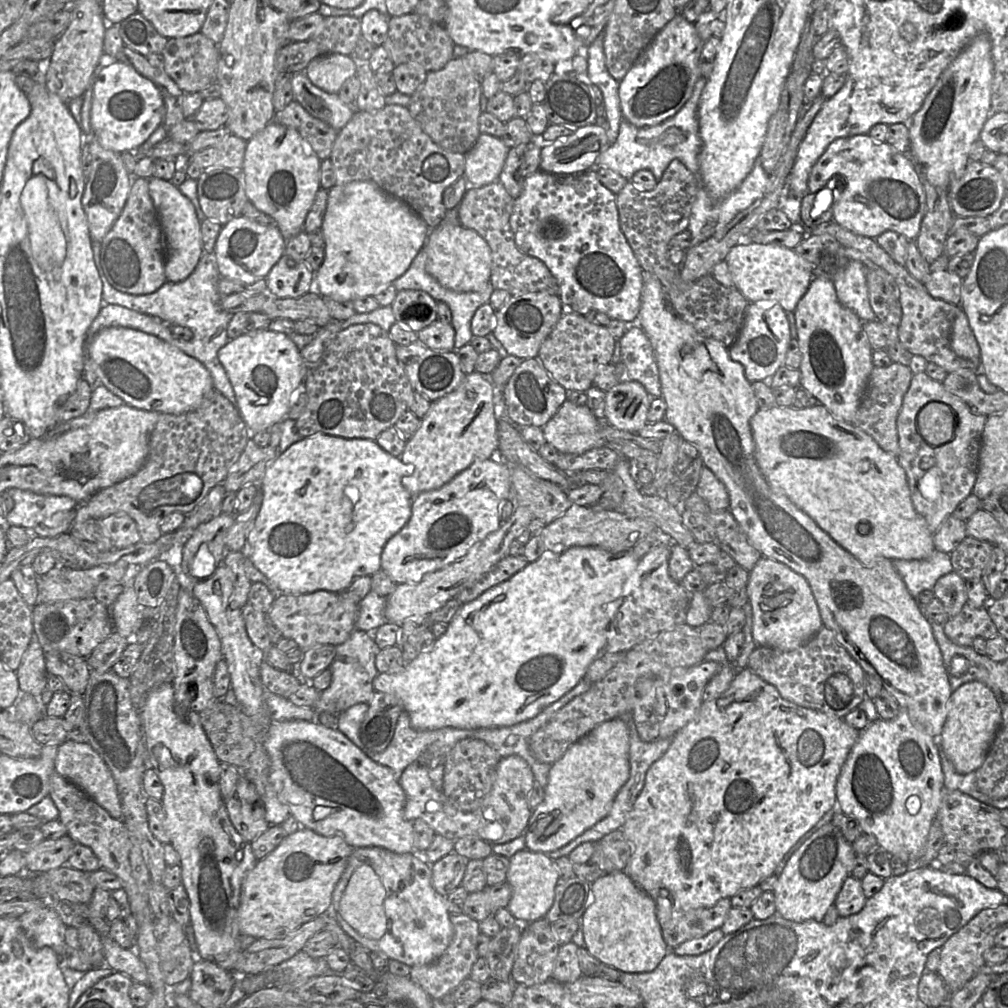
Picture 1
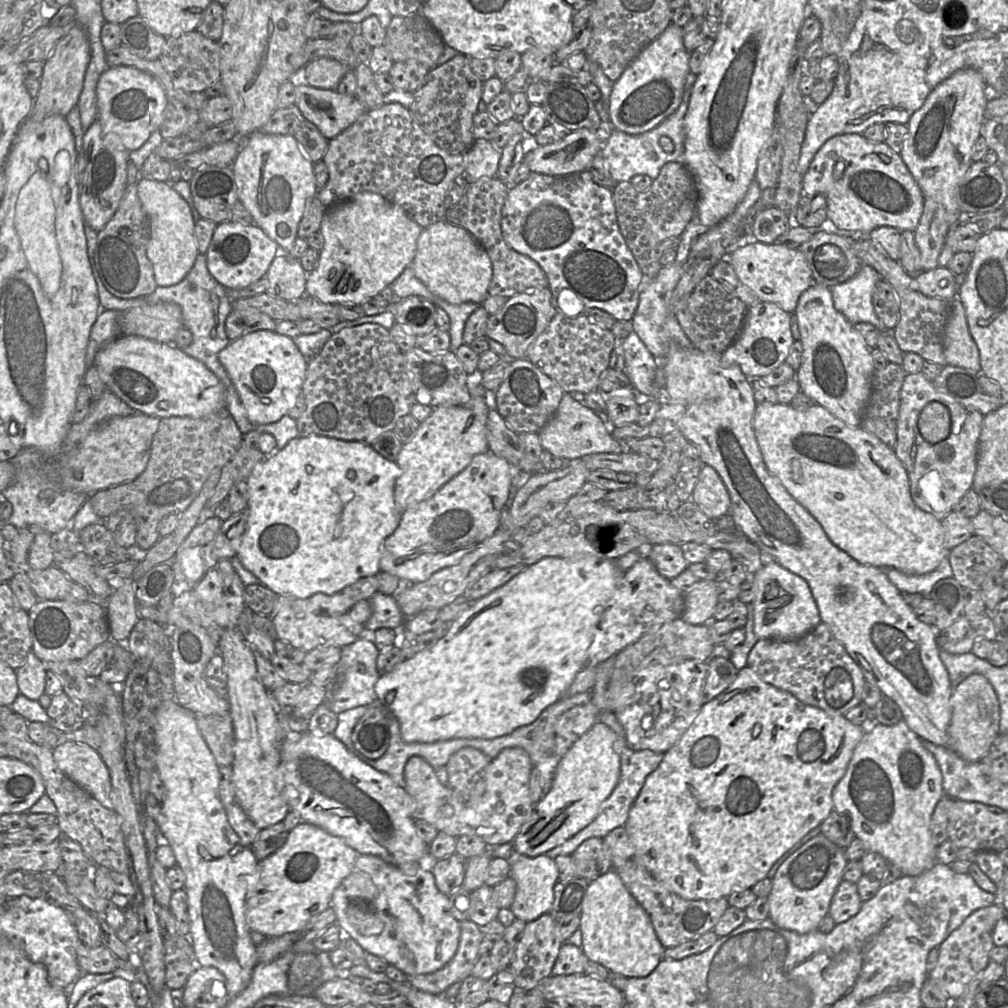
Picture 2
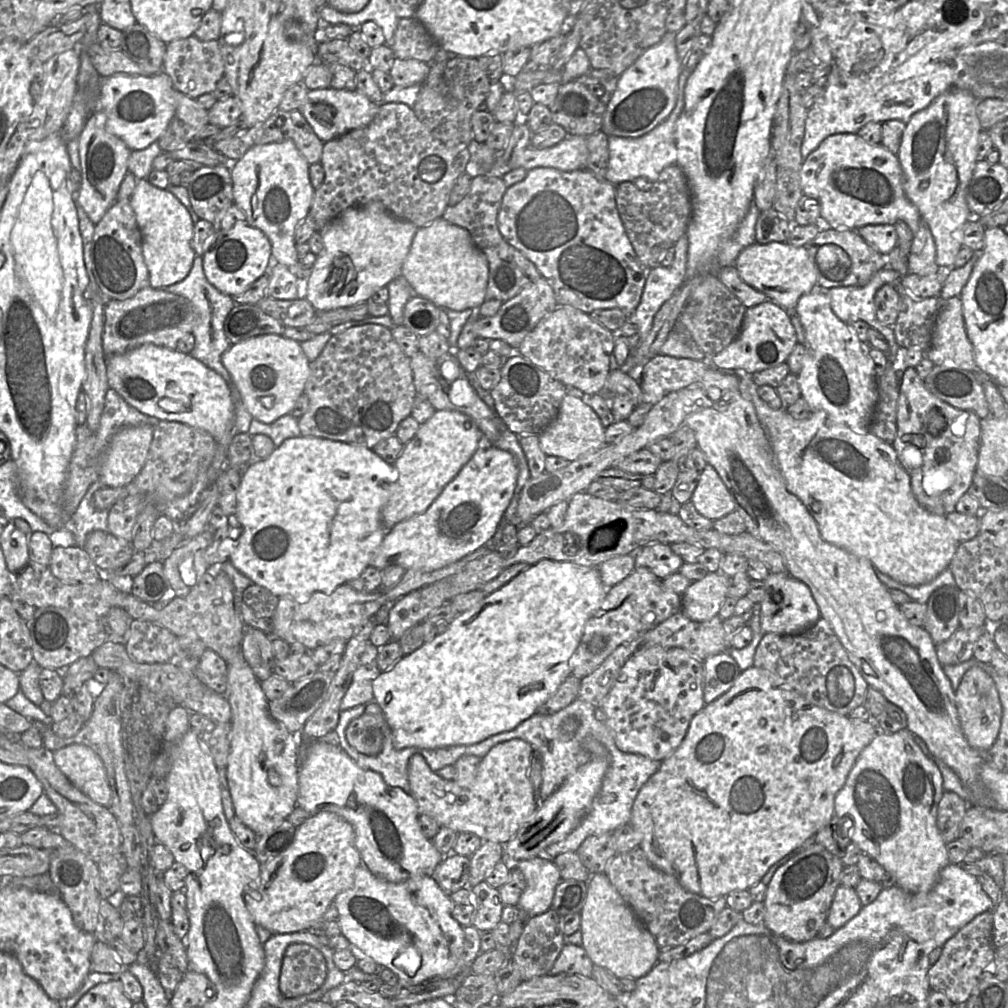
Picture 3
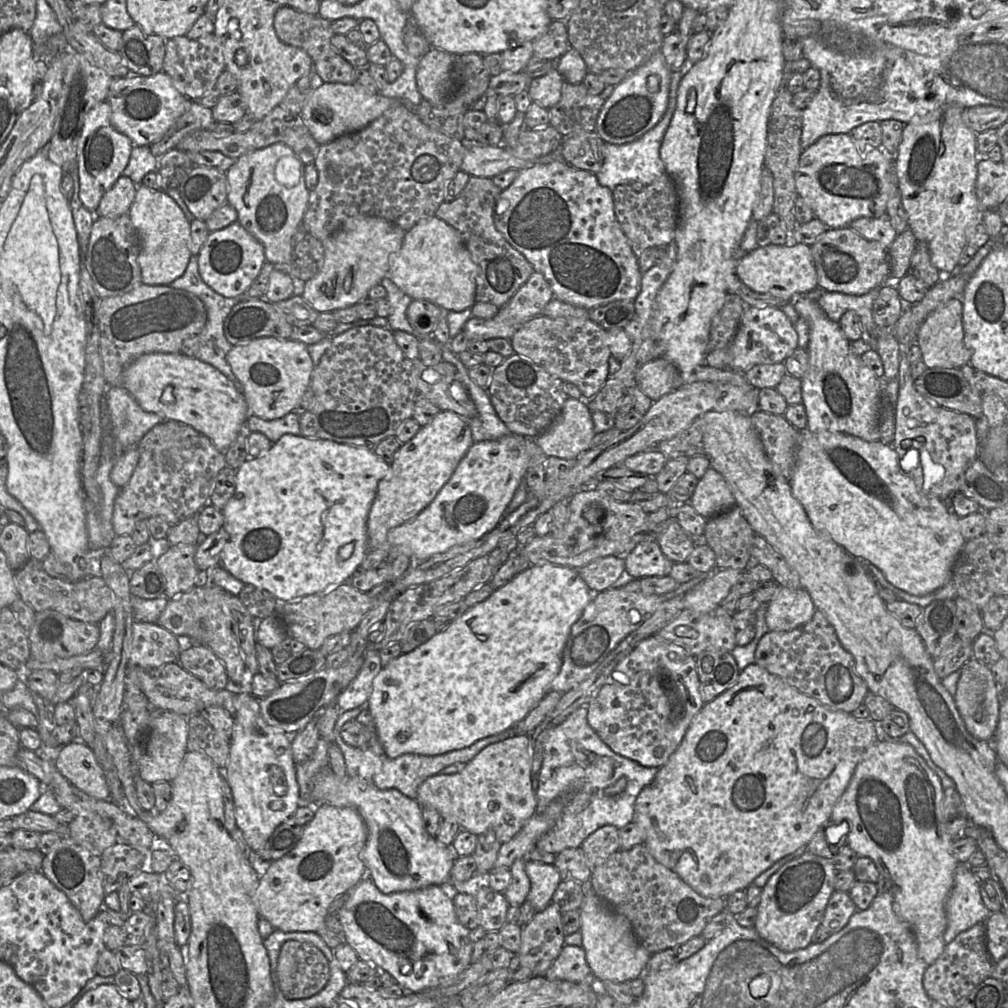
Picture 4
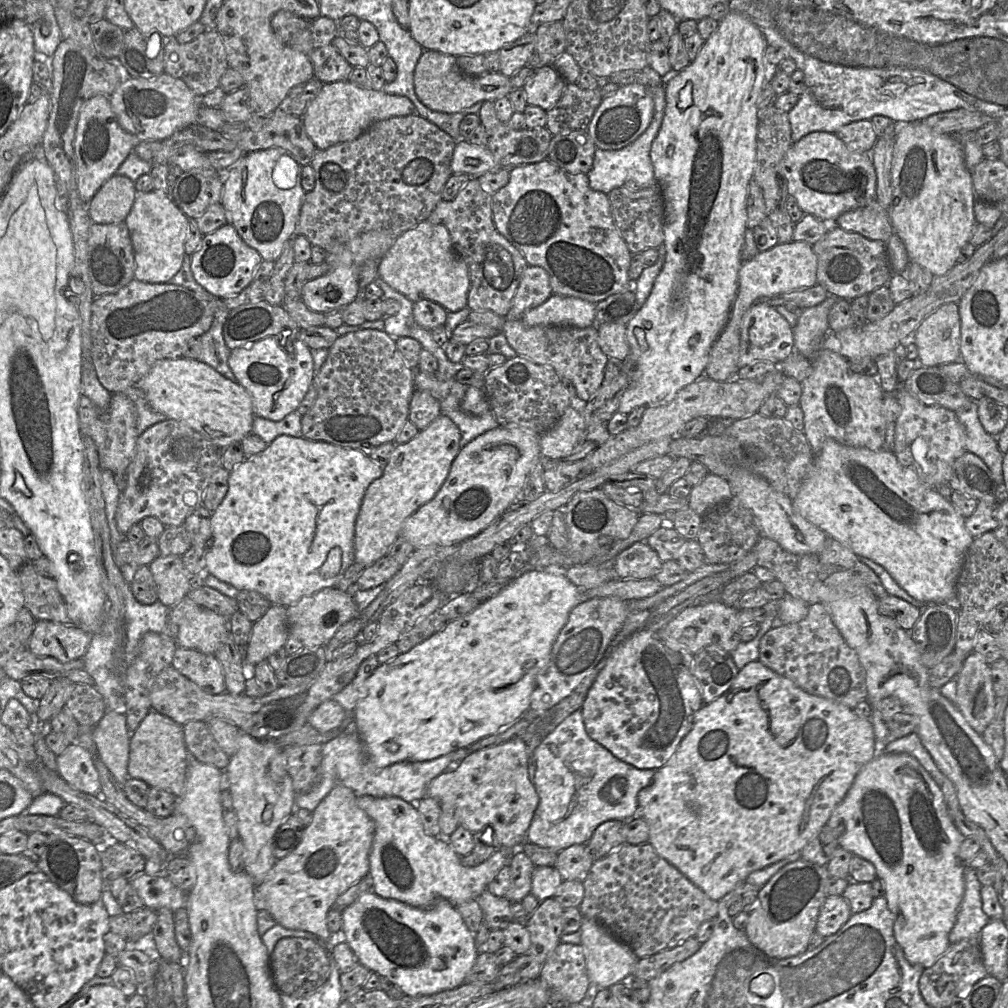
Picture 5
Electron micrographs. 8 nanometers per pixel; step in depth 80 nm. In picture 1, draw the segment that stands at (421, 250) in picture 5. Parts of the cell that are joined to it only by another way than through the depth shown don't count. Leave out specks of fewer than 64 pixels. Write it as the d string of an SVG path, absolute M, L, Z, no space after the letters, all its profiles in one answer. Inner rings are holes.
M443 222L430 229L424 249L426 271L442 286L456 292L485 289L491 277L491 252L487 242L474 230Z

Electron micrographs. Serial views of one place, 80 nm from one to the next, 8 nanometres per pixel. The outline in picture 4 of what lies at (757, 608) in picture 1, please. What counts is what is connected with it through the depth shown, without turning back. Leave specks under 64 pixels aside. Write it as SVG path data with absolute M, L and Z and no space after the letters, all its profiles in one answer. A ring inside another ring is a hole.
M779 586L777 594L768 603L766 624L770 631L791 631L808 623L813 618L815 611L813 600L805 589Z

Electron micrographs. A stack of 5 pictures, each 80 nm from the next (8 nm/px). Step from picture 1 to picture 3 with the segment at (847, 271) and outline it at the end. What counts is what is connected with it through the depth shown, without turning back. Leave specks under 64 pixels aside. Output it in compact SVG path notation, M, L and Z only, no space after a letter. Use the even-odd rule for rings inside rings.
M885 267L876 272L865 286L846 286L823 290L827 291L832 311L842 322L862 320L884 336L889 345L886 353L888 363L894 361L901 348L896 342L893 327L885 326L877 319L874 298L883 285L896 286L901 278L902 276L898 272L890 267Z

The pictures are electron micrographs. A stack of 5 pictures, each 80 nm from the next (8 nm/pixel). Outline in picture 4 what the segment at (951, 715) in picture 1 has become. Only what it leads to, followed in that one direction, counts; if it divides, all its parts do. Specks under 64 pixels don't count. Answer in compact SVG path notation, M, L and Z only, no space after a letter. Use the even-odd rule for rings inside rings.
M975 658L969 659L960 669L954 702L967 731L976 739L990 741L999 720L999 700L997 686L988 665Z

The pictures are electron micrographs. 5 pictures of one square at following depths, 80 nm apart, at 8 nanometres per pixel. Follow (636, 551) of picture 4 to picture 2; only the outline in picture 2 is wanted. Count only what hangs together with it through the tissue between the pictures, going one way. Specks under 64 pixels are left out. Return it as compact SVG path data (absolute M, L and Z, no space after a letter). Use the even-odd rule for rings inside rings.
M678 544L653 545L646 557L653 563L659 574L668 580L679 576L689 566L683 556L681 545Z

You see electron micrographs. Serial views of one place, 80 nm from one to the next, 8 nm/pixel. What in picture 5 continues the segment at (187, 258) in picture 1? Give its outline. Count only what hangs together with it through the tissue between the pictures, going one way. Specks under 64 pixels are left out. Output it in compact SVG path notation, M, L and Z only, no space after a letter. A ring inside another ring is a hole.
M137 192L133 207L125 219L135 254L135 278L149 283L170 283L183 264L189 218L168 193Z

